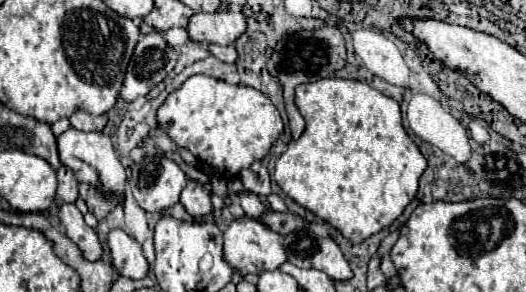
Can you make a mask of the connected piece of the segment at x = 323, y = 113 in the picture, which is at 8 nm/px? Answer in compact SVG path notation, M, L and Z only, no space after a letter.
M327 77L305 83L295 89L295 105L307 127L297 141L275 163L275 181L295 203L315 213L343 233L351 243L361 243L369 235L389 229L403 209L415 199L417 185L427 169L427 161L419 147L411 141L401 125L399 103L361 81Z

